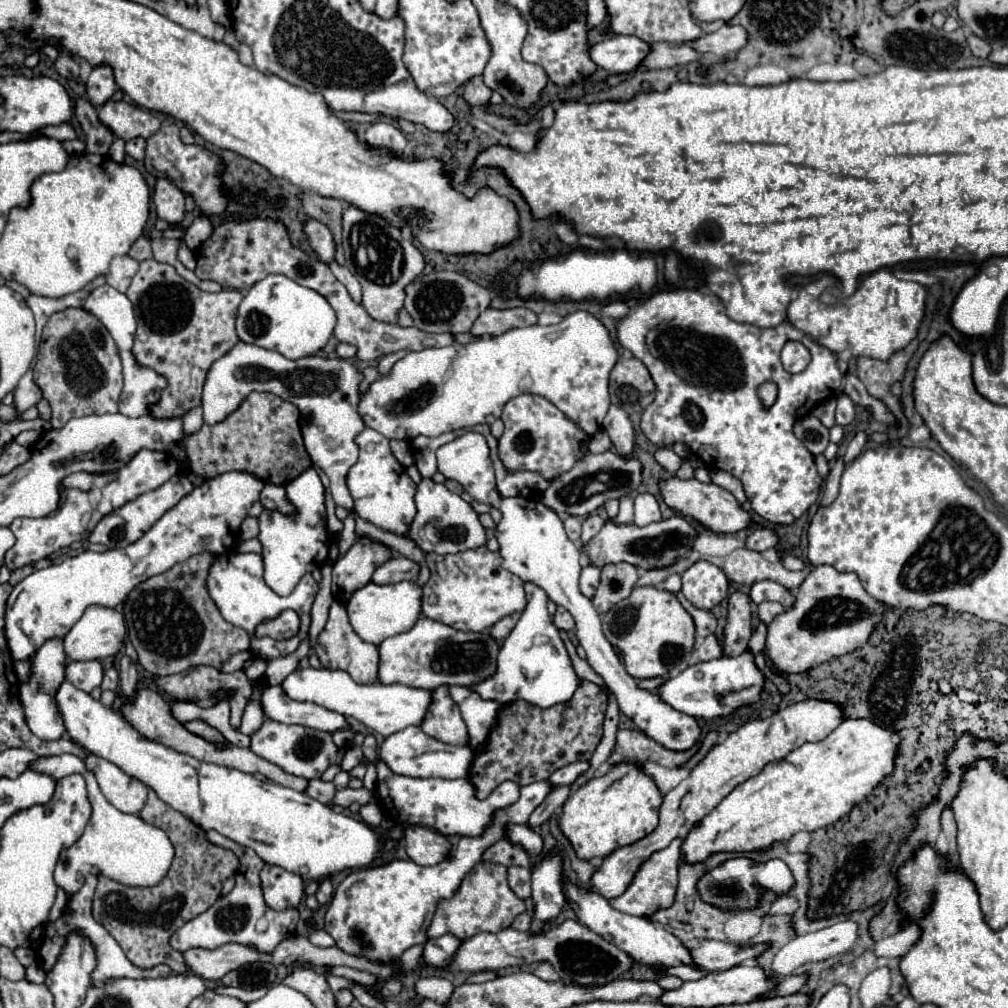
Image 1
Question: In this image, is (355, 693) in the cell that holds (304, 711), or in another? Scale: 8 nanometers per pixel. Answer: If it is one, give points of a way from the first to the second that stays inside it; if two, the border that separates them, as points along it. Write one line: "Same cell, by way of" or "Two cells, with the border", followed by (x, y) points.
Two cells, with the border (280, 685), (292, 700), (313, 702), (318, 704), (318, 706), (322, 706), (322, 708), (332, 710), (332, 712), (339, 712), (351, 720)

